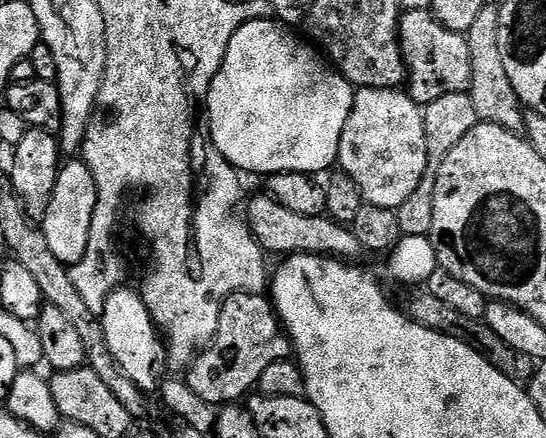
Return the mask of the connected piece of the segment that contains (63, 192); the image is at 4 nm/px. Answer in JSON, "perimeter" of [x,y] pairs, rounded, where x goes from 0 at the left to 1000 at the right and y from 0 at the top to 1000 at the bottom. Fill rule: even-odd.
{"perimeter":[[[150,365],[117,368],[108,384],[104,429],[97,429],[97,457],[90,457],[90,484],[75,514],[97,584],[104,584],[104,594],[117,598],[125,612],[143,610],[163,566],[163,534],[170,521],[176,475],[178,420],[159,372]]]}

